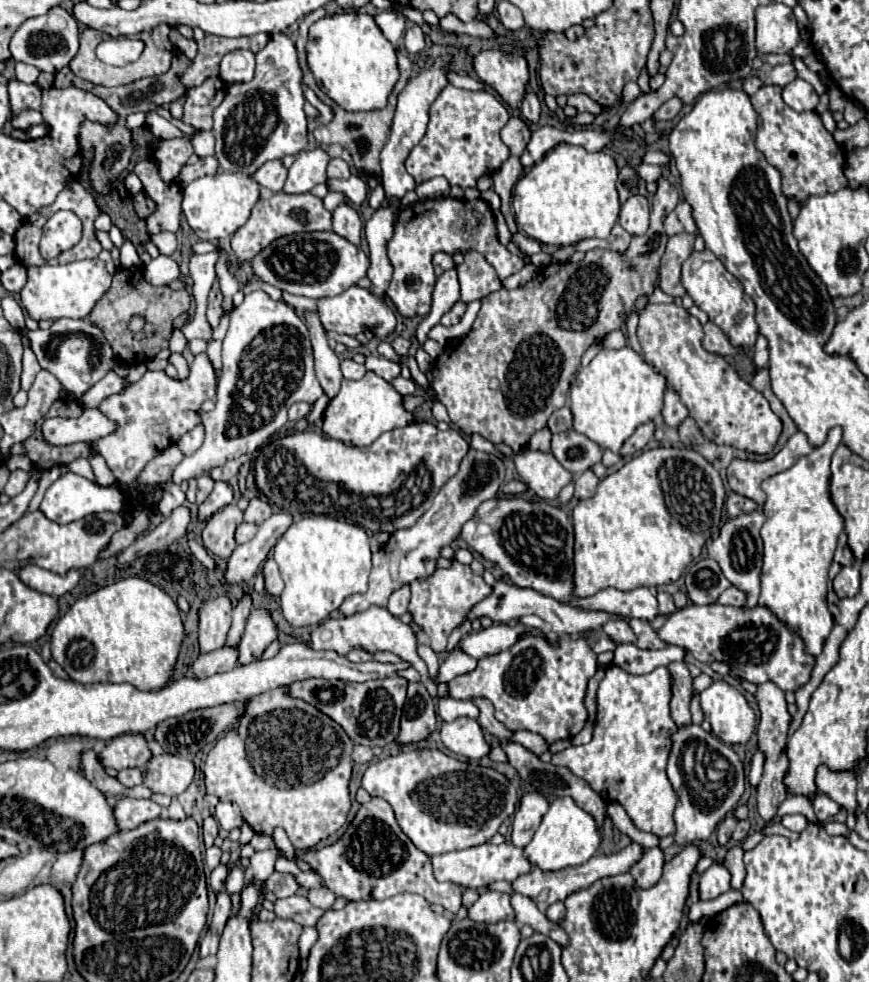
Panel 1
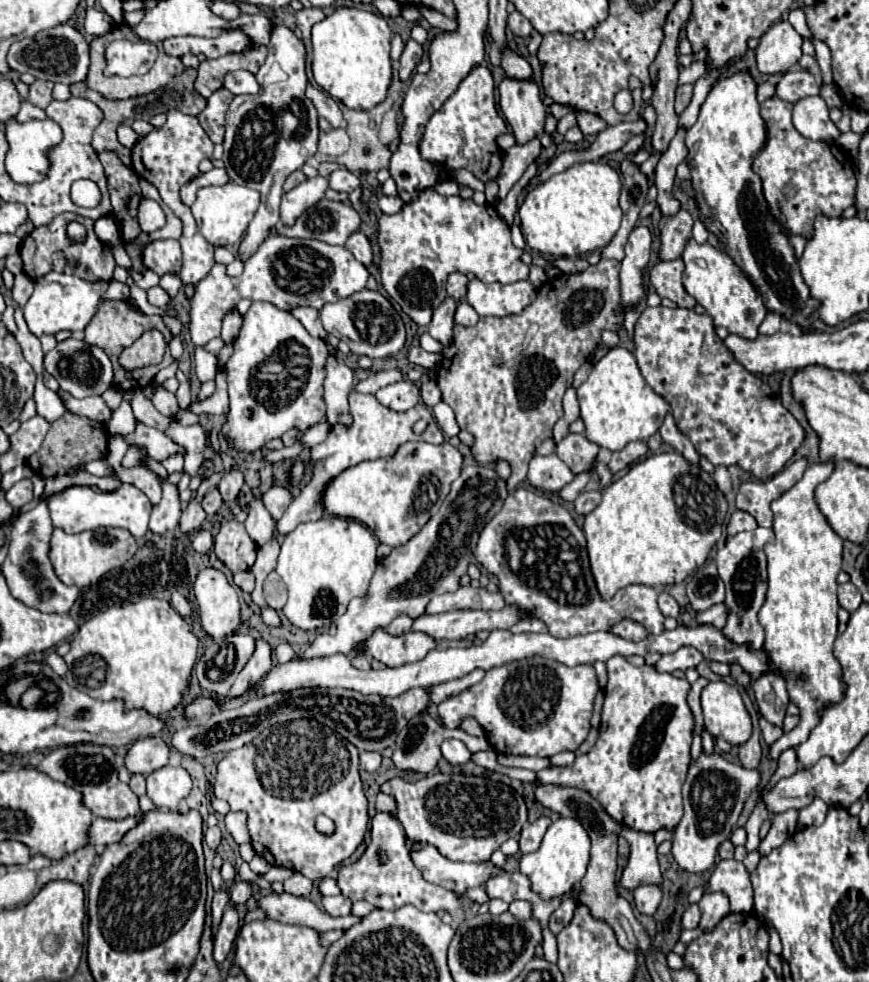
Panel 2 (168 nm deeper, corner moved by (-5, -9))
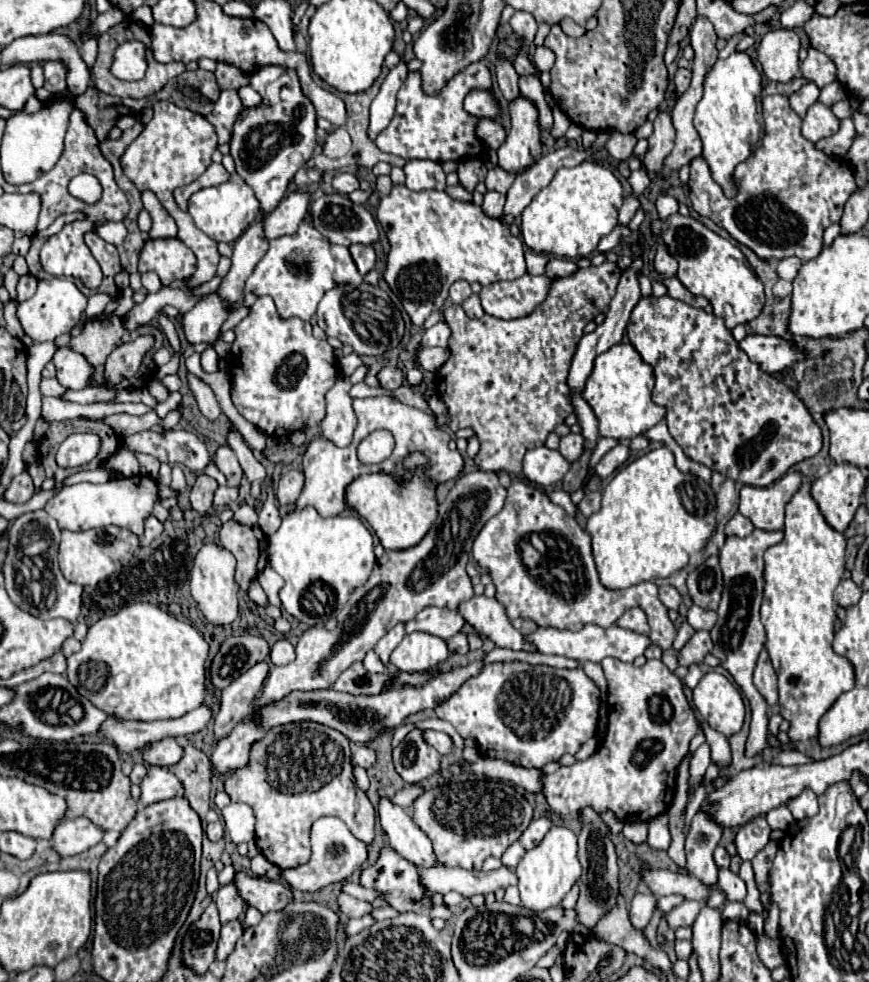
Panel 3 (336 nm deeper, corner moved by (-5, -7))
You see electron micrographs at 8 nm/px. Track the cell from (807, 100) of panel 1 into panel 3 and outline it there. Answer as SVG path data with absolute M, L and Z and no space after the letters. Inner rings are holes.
M818 101L808 109L806 117L802 119L802 135L812 143L834 135L838 127L840 127L840 121L834 117L830 107Z

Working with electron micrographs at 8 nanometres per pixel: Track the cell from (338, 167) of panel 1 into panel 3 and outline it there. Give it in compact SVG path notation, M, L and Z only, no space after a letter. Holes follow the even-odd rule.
M338 173L338 175L334 177L332 185L334 185L334 189L336 189L338 193L344 193L344 195L348 195L348 193L352 193L352 191L356 191L356 189L360 187L356 175L352 175L352 173Z

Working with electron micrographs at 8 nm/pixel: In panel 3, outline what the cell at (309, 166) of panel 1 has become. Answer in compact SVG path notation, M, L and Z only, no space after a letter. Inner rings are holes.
M300 191L282 199L278 207L262 223L266 239L292 235L294 231L298 231L298 225L308 211L308 201L310 201L310 193L300 193Z

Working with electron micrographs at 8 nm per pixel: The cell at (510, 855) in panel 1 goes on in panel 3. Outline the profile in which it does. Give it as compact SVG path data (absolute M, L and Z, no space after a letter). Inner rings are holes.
M382 797L378 805L378 815L390 847L400 857L414 863L416 867L432 867L438 863L428 835L412 821L406 809L398 807L388 797Z

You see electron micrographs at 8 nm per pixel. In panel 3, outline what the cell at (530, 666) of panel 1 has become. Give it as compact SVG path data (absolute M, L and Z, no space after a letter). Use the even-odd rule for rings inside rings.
M488 663L480 675L468 679L450 699L434 711L438 719L452 723L462 739L474 739L482 757L502 759L522 767L542 769L550 761L558 761L564 753L576 755L580 747L596 735L600 709L600 689L578 669L554 669L530 663Z

